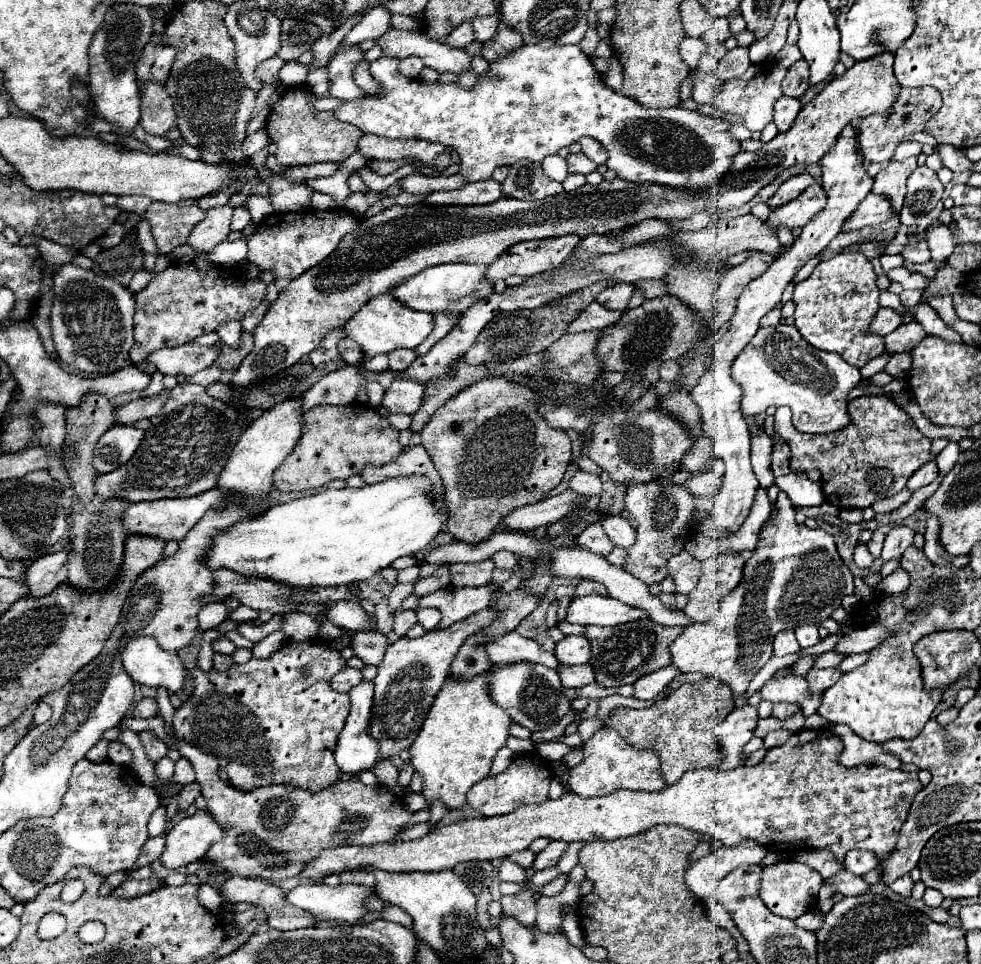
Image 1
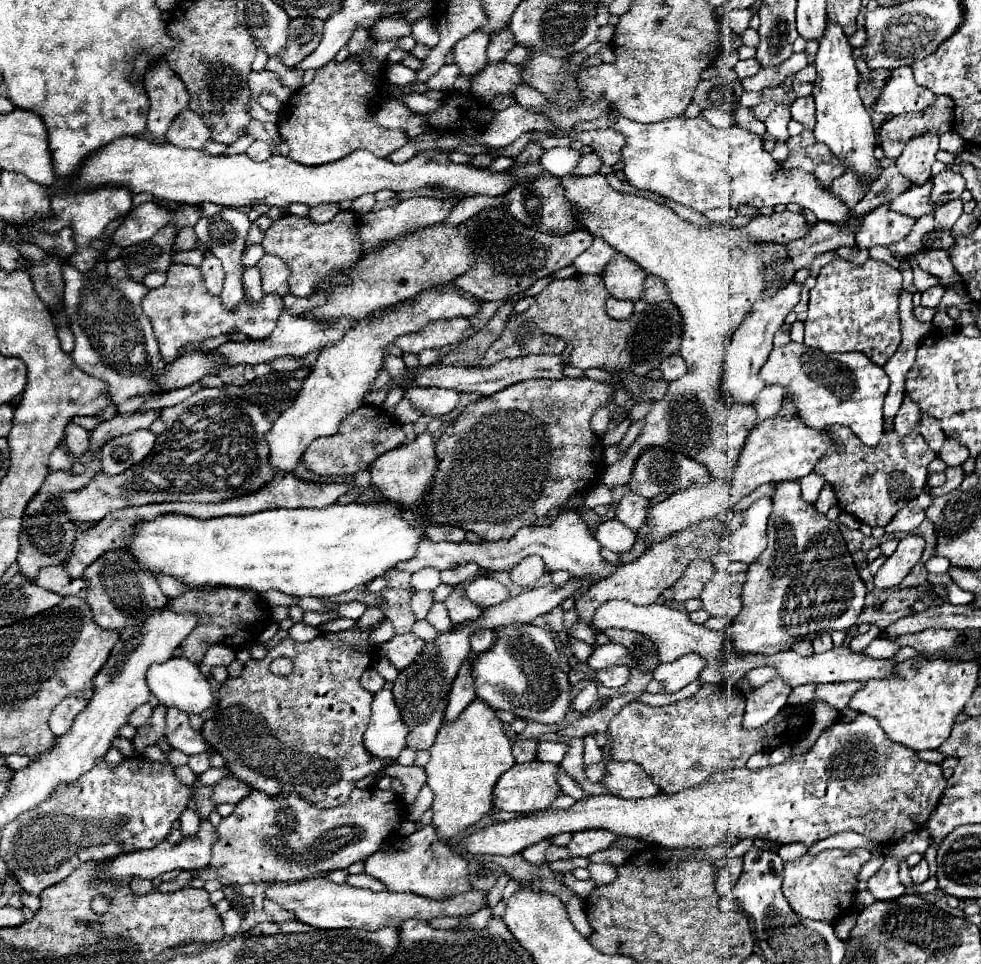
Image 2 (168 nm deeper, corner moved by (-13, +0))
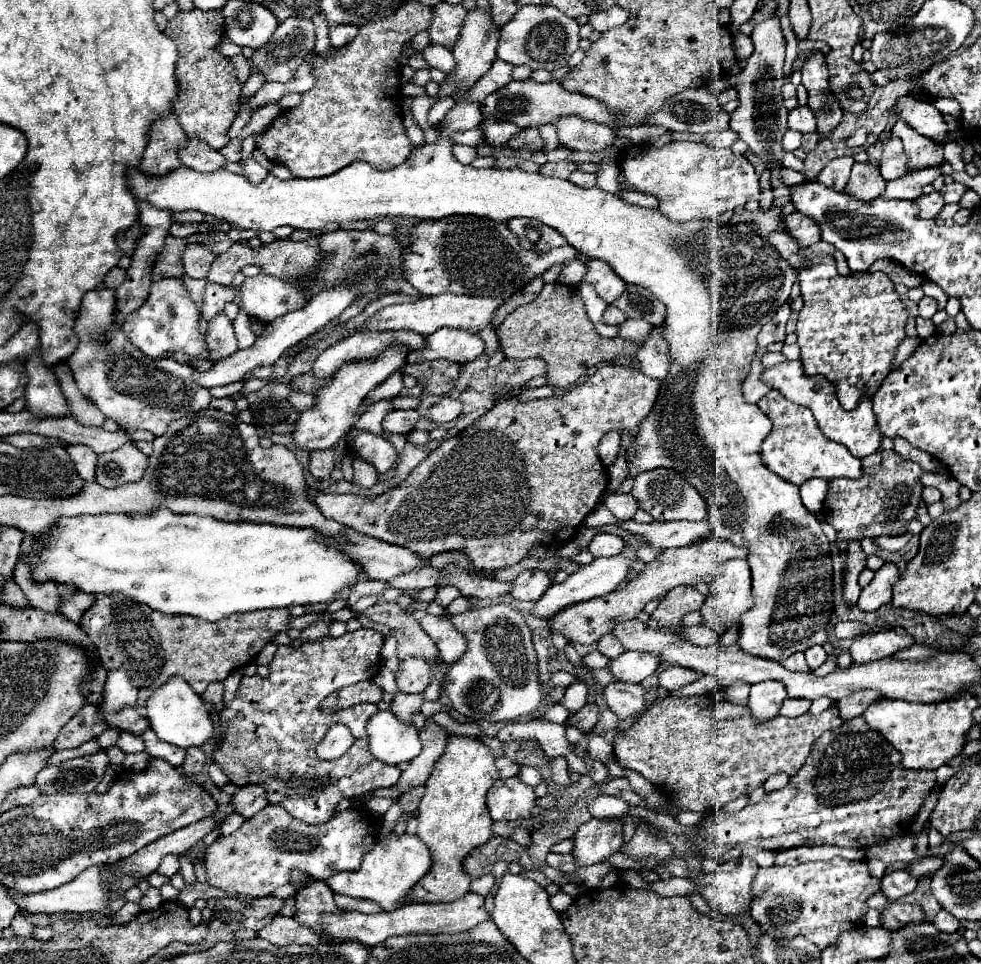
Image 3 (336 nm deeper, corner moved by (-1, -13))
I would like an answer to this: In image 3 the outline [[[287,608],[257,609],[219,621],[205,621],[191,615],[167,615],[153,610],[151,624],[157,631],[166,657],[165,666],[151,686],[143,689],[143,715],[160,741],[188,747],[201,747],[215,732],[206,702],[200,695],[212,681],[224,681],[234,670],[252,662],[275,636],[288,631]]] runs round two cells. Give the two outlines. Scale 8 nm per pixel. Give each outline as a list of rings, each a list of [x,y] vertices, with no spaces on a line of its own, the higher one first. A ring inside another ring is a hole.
[[[287,608],[257,609],[234,613],[233,616],[210,622],[202,620],[201,617],[167,615],[153,610],[151,624],[160,637],[166,661],[159,676],[153,680],[153,684],[143,689],[143,703],[172,675],[180,675],[195,693],[203,695],[209,683],[224,681],[234,670],[254,662],[261,649],[273,642],[279,632],[287,632],[289,613]]]
[[[172,675],[146,699],[142,713],[160,741],[186,750],[188,747],[201,747],[216,730],[205,703],[183,677]]]

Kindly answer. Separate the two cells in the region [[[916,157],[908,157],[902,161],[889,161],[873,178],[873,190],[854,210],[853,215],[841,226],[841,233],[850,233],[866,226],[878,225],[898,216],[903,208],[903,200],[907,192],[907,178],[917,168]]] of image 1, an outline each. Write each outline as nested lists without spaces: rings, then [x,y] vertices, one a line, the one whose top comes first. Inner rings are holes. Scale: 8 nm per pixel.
[[[914,156],[902,161],[889,161],[873,178],[872,193],[886,196],[896,216],[903,208],[903,200],[907,192],[907,178],[917,168],[916,161]]]
[[[871,191],[857,206],[853,215],[849,216],[849,219],[846,219],[845,223],[842,224],[841,233],[850,233],[866,226],[878,225],[893,219],[895,216],[888,198],[873,194]]]

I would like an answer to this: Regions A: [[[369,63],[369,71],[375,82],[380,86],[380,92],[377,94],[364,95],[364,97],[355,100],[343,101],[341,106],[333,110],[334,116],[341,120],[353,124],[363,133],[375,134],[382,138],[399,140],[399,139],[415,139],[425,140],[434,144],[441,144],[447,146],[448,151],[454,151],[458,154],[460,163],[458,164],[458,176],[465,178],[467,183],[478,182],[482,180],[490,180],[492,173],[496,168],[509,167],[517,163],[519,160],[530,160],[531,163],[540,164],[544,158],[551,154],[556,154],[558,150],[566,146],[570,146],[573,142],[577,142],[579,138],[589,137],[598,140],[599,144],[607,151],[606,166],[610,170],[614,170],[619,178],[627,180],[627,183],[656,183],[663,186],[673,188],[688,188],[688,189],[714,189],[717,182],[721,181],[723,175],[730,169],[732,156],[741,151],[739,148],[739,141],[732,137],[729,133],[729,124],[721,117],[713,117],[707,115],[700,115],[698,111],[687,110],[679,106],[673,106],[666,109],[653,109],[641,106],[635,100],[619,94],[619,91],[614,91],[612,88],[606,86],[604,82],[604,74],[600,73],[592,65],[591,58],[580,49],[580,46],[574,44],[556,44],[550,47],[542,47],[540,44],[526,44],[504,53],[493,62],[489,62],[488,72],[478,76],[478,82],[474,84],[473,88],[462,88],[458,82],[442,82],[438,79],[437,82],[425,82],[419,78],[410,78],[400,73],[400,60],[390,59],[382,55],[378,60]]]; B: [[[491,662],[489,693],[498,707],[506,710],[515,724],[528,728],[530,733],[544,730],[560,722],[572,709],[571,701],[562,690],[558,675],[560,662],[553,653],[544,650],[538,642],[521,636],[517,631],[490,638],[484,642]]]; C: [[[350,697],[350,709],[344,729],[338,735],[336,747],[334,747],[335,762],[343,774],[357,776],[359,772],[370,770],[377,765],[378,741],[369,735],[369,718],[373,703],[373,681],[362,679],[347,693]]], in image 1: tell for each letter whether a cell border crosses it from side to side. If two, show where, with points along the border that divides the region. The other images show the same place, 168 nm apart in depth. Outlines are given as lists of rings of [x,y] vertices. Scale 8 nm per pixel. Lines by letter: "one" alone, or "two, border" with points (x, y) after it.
A: one
B: two, border (491, 665), (529, 661), (556, 669)
C: one

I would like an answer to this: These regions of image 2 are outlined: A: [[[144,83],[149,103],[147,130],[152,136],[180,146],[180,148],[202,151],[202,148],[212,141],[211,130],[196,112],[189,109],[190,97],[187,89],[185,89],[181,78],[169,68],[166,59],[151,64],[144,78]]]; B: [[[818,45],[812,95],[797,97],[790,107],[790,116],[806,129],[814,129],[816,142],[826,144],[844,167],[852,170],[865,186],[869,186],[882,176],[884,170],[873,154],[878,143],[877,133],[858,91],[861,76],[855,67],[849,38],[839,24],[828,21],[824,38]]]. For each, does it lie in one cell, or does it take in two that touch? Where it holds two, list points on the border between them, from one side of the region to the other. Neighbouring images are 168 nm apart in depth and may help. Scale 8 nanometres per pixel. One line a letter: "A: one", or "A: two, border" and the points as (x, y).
A: two, border (188, 109), (184, 109), (170, 123), (165, 134), (166, 140)
B: two, border (812, 95), (815, 105), (814, 128)

